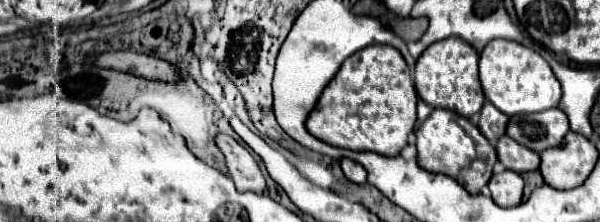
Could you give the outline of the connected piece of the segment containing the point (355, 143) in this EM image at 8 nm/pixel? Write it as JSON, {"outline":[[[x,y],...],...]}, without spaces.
{"outline":[[[384,44],[366,46],[344,60],[308,116],[308,132],[332,146],[398,156],[416,124],[418,94],[402,54]]]}

